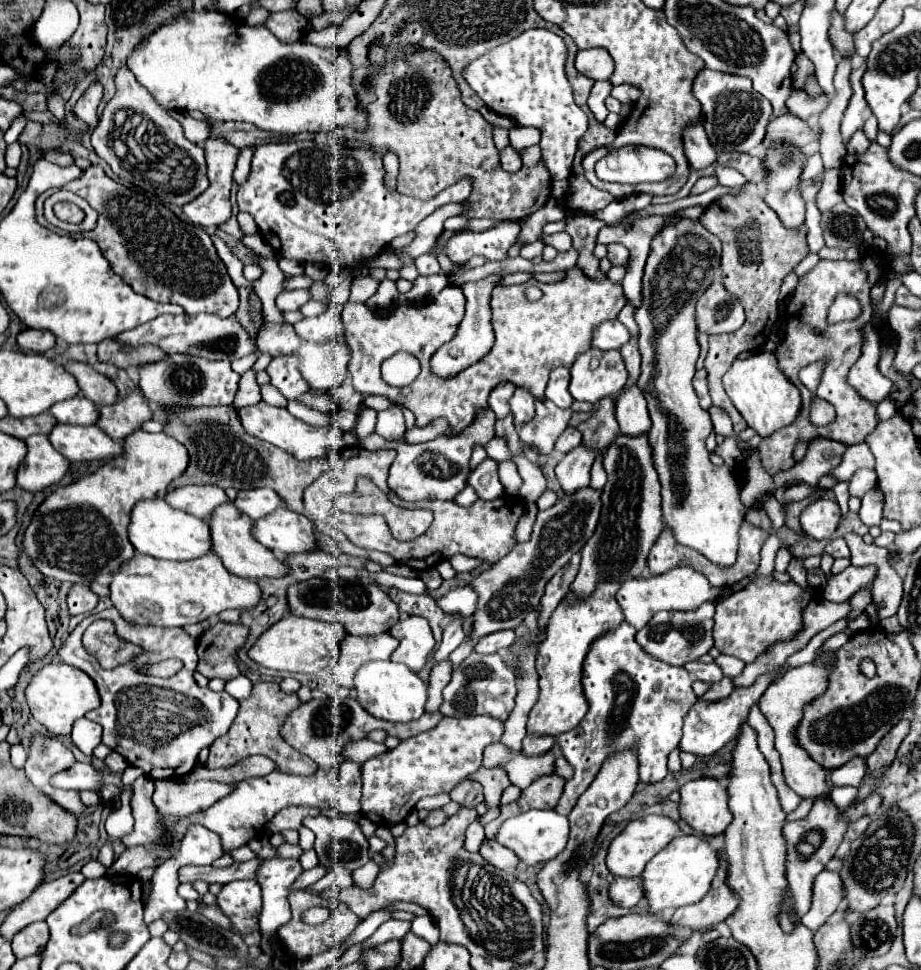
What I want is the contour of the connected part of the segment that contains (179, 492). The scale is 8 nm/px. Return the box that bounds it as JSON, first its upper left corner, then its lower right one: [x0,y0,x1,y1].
[164,486,228,520]

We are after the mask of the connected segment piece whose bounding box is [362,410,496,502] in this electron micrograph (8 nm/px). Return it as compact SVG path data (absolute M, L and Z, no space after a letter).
M486 410L486 414L480 414L474 420L474 426L468 426L458 438L434 438L424 444L406 444L404 440L398 442L382 442L376 434L366 438L362 446L366 450L382 450L392 448L396 450L396 458L390 466L388 486L392 492L398 494L404 502L416 502L416 500L452 500L454 494L458 494L466 486L466 478L470 474L468 462L472 456L474 446L484 446L494 438L494 414Z

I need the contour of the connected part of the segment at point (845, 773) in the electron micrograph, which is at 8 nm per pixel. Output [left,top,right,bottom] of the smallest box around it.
[832,756,868,786]

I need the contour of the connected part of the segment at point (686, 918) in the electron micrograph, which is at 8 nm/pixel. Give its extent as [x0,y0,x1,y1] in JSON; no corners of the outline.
[670,860,738,932]

